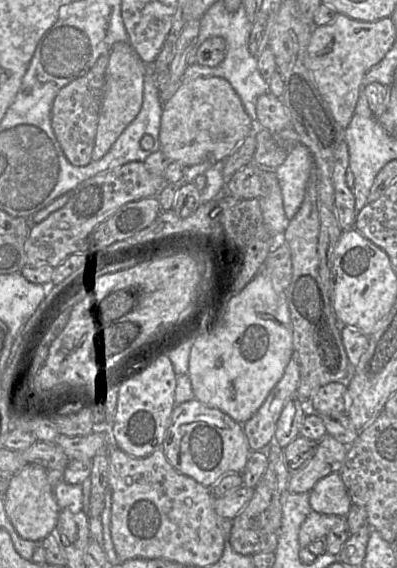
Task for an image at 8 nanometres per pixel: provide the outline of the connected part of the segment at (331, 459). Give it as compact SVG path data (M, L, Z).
M326 434L317 442L313 458L298 472L290 475L287 492L309 493L320 479L330 473L338 473L347 450L348 445Z

